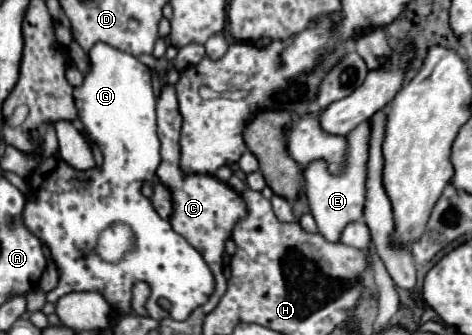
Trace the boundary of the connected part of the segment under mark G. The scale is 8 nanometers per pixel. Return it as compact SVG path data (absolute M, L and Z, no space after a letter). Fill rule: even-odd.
M95 43L89 51L89 63L91 71L85 75L85 81L81 87L74 87L73 97L77 106L78 118L84 126L84 136L90 143L97 143L103 151L103 167L101 171L75 171L59 157L47 157L35 171L31 179L37 179L41 183L41 189L35 189L35 199L27 201L23 211L23 223L29 227L31 233L35 233L47 247L51 249L51 255L59 269L59 285L47 293L47 301L57 303L63 295L71 291L99 291L109 305L115 309L117 315L131 313L131 289L137 281L145 281L151 287L149 295L149 317L163 319L187 319L187 315L203 305L213 287L213 275L207 267L205 259L191 247L179 233L171 231L169 221L161 219L157 211L151 207L149 199L141 195L141 185L145 179L153 179L157 165L161 161L159 157L159 139L157 139L157 125L155 125L155 93L153 93L153 81L151 81L151 69L139 63L133 55L119 51L107 43ZM117 223L125 223L131 227L133 233L137 233L137 249L131 253L125 253L125 257L117 263L105 261L97 253L97 239L99 233L103 233L107 227L113 227ZM165 297L171 303L171 311L163 311L157 301Z

